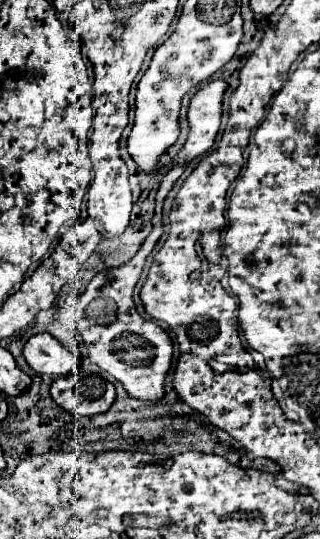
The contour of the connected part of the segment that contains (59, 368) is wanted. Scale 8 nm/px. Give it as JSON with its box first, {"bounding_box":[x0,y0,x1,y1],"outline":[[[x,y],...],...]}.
{"bounding_box":[23,334,79,376],"outline":[[[51,334],[31,336],[23,346],[23,356],[35,372],[49,376],[63,376],[79,366],[79,354],[63,348]]]}

